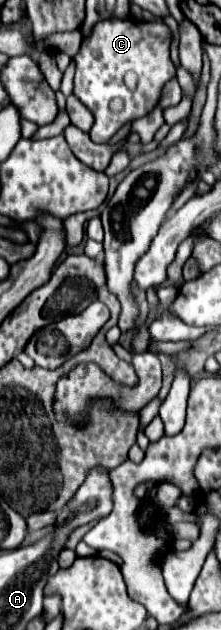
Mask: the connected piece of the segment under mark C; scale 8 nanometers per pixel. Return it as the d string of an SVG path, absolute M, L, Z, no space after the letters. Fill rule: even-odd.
M106 18L92 26L90 36L82 40L80 52L74 56L74 94L94 114L96 122L90 130L90 138L94 142L104 144L126 122L146 116L160 102L164 84L176 76L170 60L170 44L172 30L162 22ZM114 102L120 102L120 108L114 108Z

